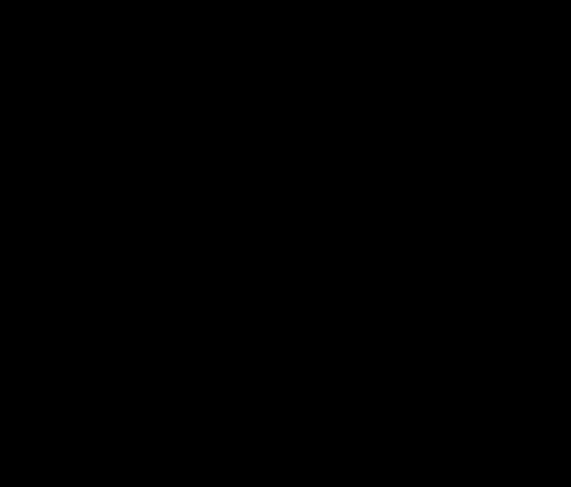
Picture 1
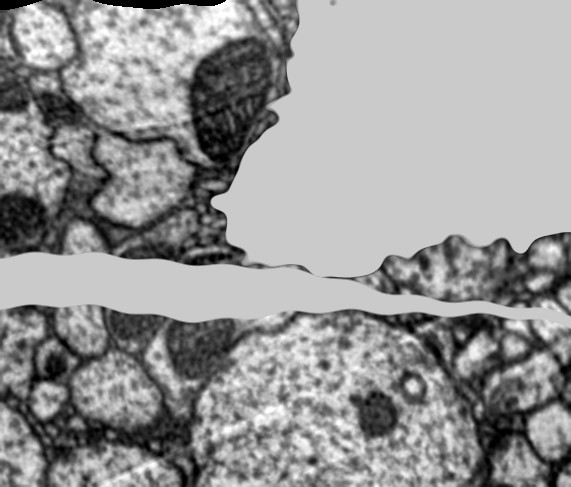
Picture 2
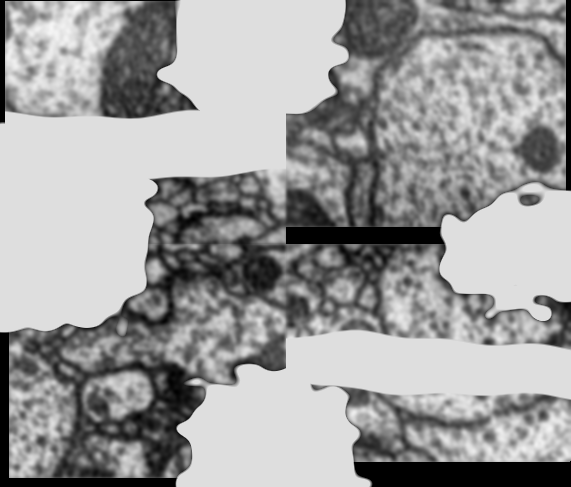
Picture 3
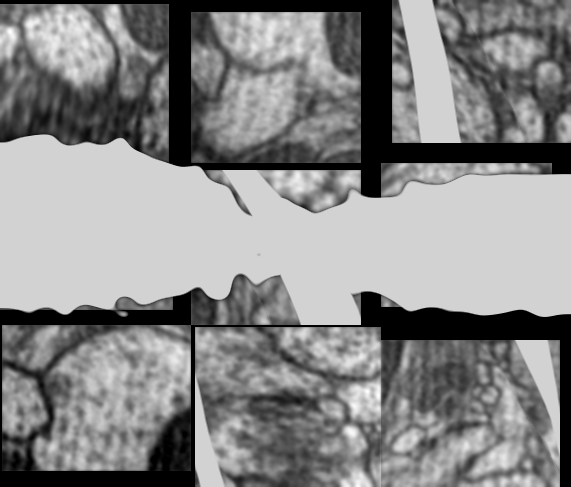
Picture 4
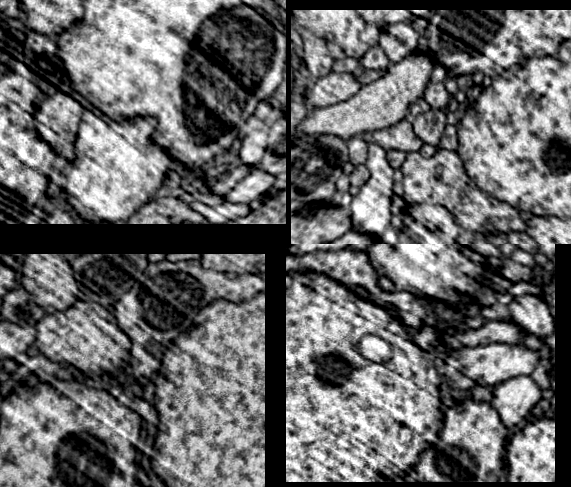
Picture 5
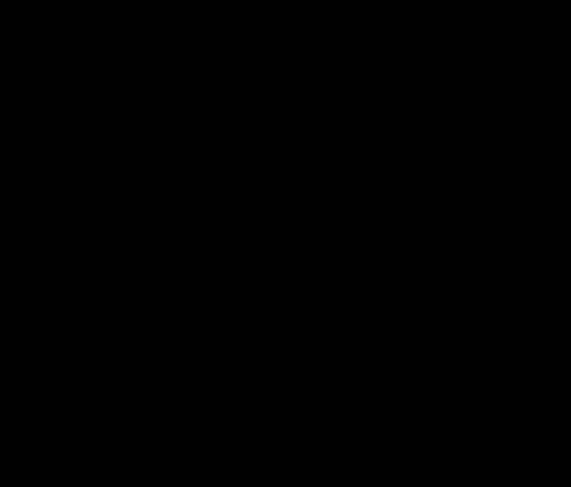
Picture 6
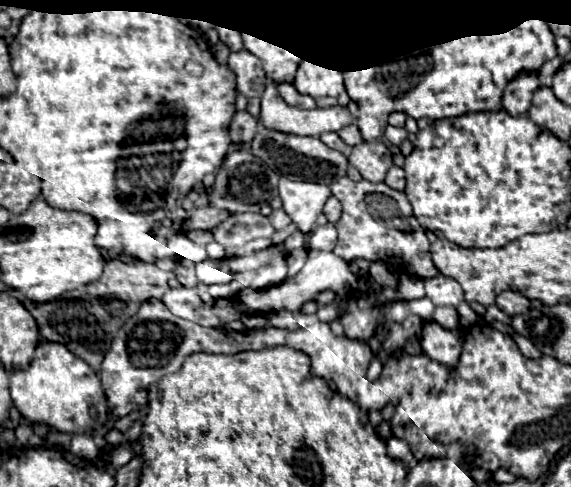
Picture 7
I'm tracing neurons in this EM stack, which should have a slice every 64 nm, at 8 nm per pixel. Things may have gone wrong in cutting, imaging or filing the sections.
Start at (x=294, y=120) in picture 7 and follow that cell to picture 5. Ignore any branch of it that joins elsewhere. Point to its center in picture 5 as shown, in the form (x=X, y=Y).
(x=338, y=88)

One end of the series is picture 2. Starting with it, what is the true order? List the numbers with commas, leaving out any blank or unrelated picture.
2, 5, 4, 3, 7

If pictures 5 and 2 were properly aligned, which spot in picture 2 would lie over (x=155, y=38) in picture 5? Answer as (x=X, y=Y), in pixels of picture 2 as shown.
(x=158, y=82)

